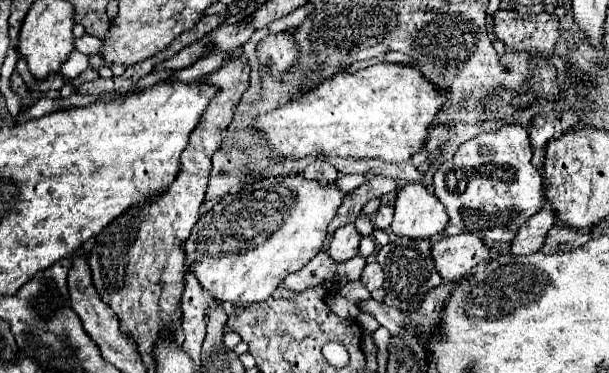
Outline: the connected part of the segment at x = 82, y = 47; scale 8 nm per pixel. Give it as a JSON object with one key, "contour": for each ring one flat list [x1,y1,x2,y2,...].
{"contour":[[84,34,82,38,76,38,76,50,78,52,82,52,82,54,86,54,86,56,92,56,92,54,98,54,100,52,100,48,104,46,104,42,102,42,102,38,94,38,94,36,88,36,88,34]]}

